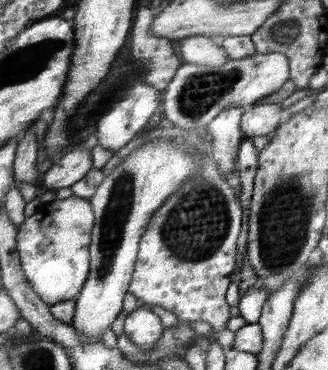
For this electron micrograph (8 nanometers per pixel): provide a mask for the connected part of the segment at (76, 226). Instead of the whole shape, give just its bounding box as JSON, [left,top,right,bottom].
[18,194,96,307]

